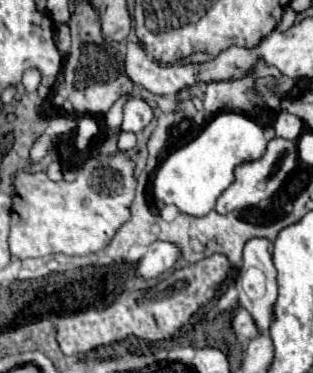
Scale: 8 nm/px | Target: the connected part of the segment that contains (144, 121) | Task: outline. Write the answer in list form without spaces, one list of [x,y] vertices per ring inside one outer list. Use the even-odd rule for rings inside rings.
[[[130,97],[124,103],[124,121],[122,121],[122,131],[132,131],[138,133],[142,131],[148,123],[152,121],[152,109],[144,99]]]

